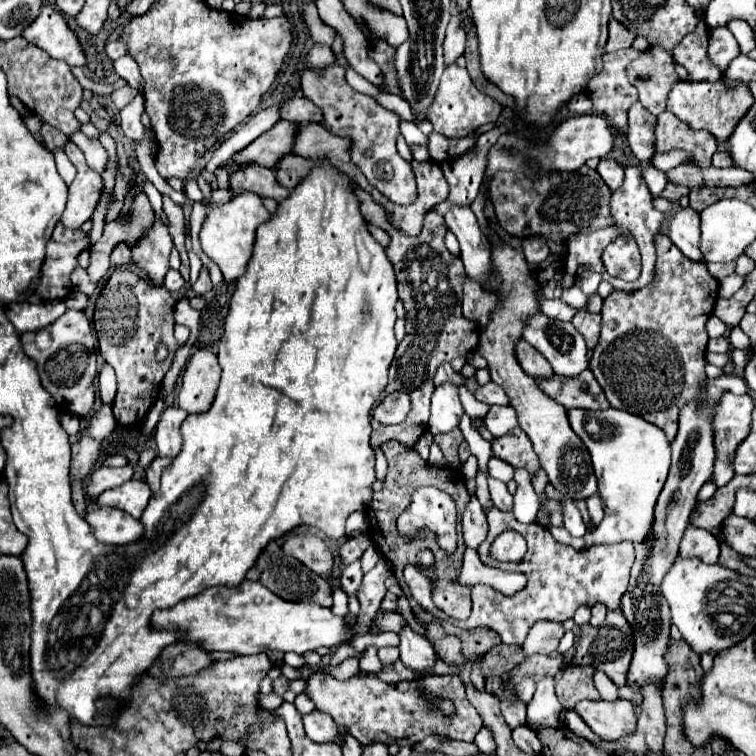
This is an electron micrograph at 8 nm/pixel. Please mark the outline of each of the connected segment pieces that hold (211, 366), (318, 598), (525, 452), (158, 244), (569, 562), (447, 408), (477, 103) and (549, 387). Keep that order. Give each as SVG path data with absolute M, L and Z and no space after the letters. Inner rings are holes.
M196 349L184 369L178 391L178 405L188 413L202 413L210 407L220 381L220 365L212 351Z
M270 541L266 549L260 553L256 569L260 569L260 583L266 585L278 597L286 601L306 601L306 603L318 603L322 607L332 607L332 591L328 581L322 579L320 575L312 577L312 571L300 561L294 561L294 557L284 555L282 547L276 541Z
M520 427L510 431L506 437L494 439L492 453L516 469L528 469L530 475L536 475L540 471L540 461L532 449L532 443Z
M156 217L154 225L144 231L144 235L132 247L132 259L138 267L150 277L154 285L162 285L168 267L168 255L174 243L168 233L168 227Z
M488 507L488 537L484 543L480 543L478 557L484 565L502 567L506 571L518 571L528 577L526 589L514 593L514 597L506 597L504 593L498 593L496 589L490 589L486 585L472 585L470 597L472 597L472 613L468 619L458 621L446 615L447 620L456 627L462 629L474 629L476 627L490 627L506 645L522 645L526 639L528 629L536 621L566 621L570 619L580 605L594 605L604 603L608 609L616 609L620 605L620 597L624 595L628 587L630 567L634 563L634 547L630 543L616 543L616 545L592 545L584 551L576 551L568 545L558 543L550 531L538 523L522 525L516 521L512 513L500 511L498 507ZM514 529L528 541L528 551L520 563L496 563L488 559L488 545L490 541L506 531Z
M450 383L436 387L436 391L432 395L432 415L430 415L427 425L427 429L432 435L456 429L460 425L462 415L464 415L464 409L458 399L456 387Z
M458 65L446 67L444 77L442 77L442 83L440 83L440 89L434 95L434 101L432 101L427 114L428 119L438 129L438 133L442 133L448 139L470 137L470 135L474 135L474 131L480 125L486 125L490 121L498 121L500 115L502 115L502 105L498 101L494 101L492 97L480 93L474 87L468 71L462 69L462 67L458 67Z
M586 369L578 377L556 377L550 379L536 379L538 387L558 401L562 407L582 407L582 409L608 409L610 403L606 401L604 391L600 389L598 381L594 379L592 371Z

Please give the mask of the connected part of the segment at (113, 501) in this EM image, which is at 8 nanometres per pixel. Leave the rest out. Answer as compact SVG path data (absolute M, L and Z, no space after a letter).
M130 479L124 485L120 485L118 489L108 489L104 491L96 503L98 507L114 507L114 509L122 509L124 513L140 519L148 501L152 497L150 487L144 481L138 479Z

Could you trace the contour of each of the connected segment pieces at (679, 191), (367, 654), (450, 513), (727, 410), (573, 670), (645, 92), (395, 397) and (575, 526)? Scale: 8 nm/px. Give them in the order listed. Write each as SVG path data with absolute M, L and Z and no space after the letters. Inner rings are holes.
M668 183L666 189L660 193L660 197L666 197L666 199L670 199L670 201L678 201L680 195L688 195L688 191L690 191L688 187L678 187L678 185Z
M370 646L367 648L359 660L359 667L362 671L370 673L379 673L382 665L377 655L377 648Z
M420 487L412 493L410 505L398 517L398 531L412 537L418 529L428 527L436 533L438 543L448 553L456 549L456 507L450 495L436 487Z
M724 393L718 405L712 409L714 423L714 449L716 449L716 465L712 473L712 481L716 487L726 485L732 477L732 457L738 443L750 431L750 413L754 409L754 401L750 395L732 395Z
M568 667L564 673L558 675L556 681L556 695L558 701L572 709L582 699L596 699L596 687L592 683L592 667Z
M662 47L646 49L644 57L638 57L628 65L628 79L640 93L640 103L652 113L666 111L666 97L672 85L678 81L672 65L672 57Z
M394 391L388 393L382 399L382 403L374 409L374 419L386 425L394 425L400 423L408 411L410 411L410 397L402 391Z
M564 497L564 527L572 537L584 537L584 533L588 531L580 511L574 507L570 497Z

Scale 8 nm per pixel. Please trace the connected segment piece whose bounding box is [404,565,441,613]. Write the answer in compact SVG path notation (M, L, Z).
M406 565L404 567L404 579L406 579L406 583L408 583L408 587L410 587L410 593L412 593L412 599L418 605L421 605L423 610L428 611L441 611L438 609L434 603L432 603L432 597L430 597L430 589L432 589L432 583L430 583L430 579L416 567L416 565Z

